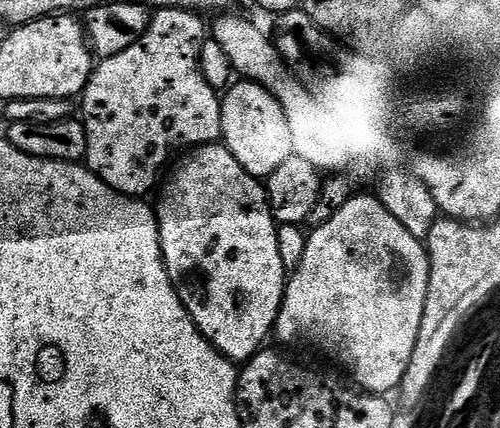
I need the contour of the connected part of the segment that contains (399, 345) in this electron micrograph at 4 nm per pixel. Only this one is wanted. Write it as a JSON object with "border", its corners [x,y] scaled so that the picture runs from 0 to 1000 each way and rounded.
{"border":[[[710,453],[664,500],[664,509],[656,509],[656,519],[648,519],[614,549],[608,603],[600,603],[600,621],[592,621],[578,638],[572,680],[564,687],[564,720],[548,748],[546,783],[550,787],[556,783],[556,794],[564,804],[614,804],[620,813],[638,813],[640,820],[654,822],[664,839],[678,841],[700,867],[702,883],[710,888],[706,895],[722,914],[770,928],[780,921],[772,916],[784,914],[788,904],[794,909],[802,900],[808,874],[816,864],[820,829],[832,808],[832,790],[840,780],[840,743],[848,743],[848,696],[856,687],[858,647],[860,605],[852,598],[850,568],[838,554],[816,547],[816,537],[808,537],[808,528],[800,528],[800,519],[792,519],[792,509],[776,500],[776,491],[754,456]]]}

